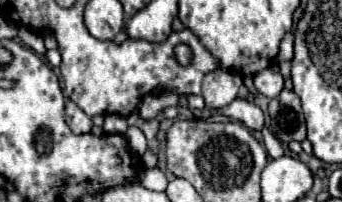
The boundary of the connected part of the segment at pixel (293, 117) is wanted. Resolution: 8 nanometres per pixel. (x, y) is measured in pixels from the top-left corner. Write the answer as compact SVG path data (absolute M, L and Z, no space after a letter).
M283 89L279 97L271 99L269 103L269 119L271 119L271 133L283 141L303 141L305 139L305 117L301 111L299 97Z

